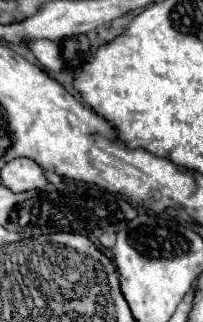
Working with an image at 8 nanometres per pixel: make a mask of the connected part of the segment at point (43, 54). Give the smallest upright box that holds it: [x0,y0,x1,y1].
[26,41,66,73]

